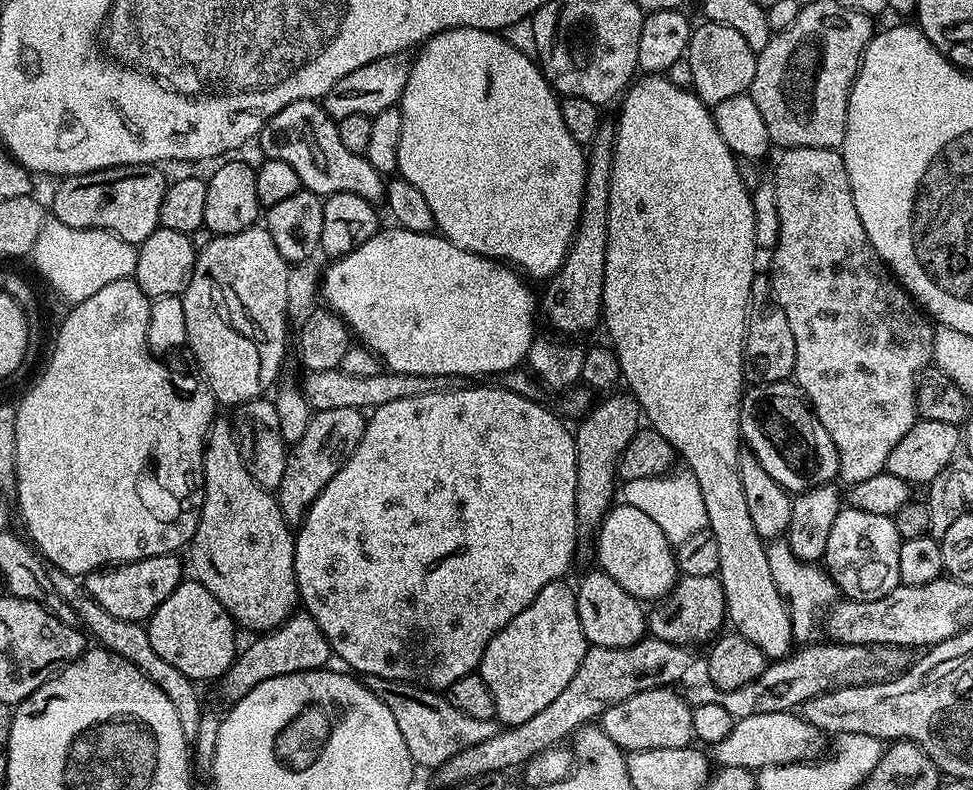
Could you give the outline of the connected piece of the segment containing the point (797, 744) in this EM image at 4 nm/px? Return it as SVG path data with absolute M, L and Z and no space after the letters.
M795 711L754 714L751 718L737 720L730 734L726 734L726 738L722 738L722 742L711 749L710 756L722 768L742 766L759 770L783 764L802 764L819 760L825 755L824 740L826 733L818 730L818 726L803 720Z

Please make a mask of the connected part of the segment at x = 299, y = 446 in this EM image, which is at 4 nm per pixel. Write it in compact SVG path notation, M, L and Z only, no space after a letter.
M358 408L322 410L313 415L312 421L306 426L306 434L302 434L302 438L298 438L298 442L288 448L286 474L282 474L282 482L274 492L276 503L280 505L285 520L303 520L305 512L318 498L326 482L330 482L330 478L338 474L348 453L358 446L365 423L365 413Z

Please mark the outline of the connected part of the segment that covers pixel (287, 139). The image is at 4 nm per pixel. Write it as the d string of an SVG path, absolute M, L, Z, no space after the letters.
M299 100L290 102L290 106L282 106L278 114L274 114L262 126L258 137L258 145L269 160L287 162L294 169L294 174L298 174L301 189L318 194L321 198L327 198L339 192L349 192L358 194L358 198L366 198L373 202L383 201L386 196L386 180L374 166L361 153L347 149L342 143L342 138L338 135L338 123L328 115L323 103L314 100Z

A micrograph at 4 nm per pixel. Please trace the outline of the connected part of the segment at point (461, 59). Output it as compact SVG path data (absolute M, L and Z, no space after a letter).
M451 28L439 32L424 41L416 54L416 60L414 56L408 70L406 90L398 105L402 114L402 134L398 138L398 166L396 167L399 179L410 182L410 186L415 186L422 193L422 198L426 198L430 210L434 213L435 231L446 237L451 244L462 250L470 250L479 256L499 260L527 274L533 281L547 281L562 266L572 236L576 232L580 211L584 205L588 165L585 153L581 151L581 144L574 138L574 134L570 134L570 130L566 130L566 122L562 122L561 97L544 77L539 63L533 57L514 50L514 46L510 46L510 42L506 42L503 35L487 32L481 28Z

